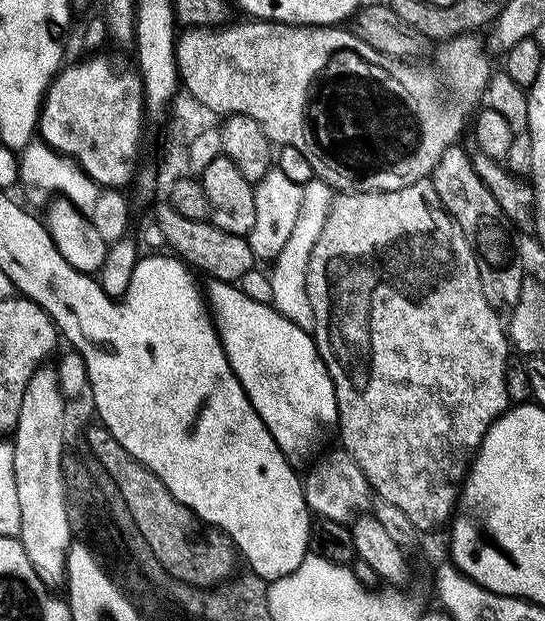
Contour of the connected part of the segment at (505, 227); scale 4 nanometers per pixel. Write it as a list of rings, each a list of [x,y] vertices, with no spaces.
[[[460,145],[451,147],[446,157],[442,157],[430,181],[438,193],[440,206],[456,218],[462,233],[466,233],[466,241],[478,261],[482,285],[486,289],[486,301],[490,301],[495,311],[511,313],[524,300],[526,290],[524,259],[516,244],[517,232],[513,224],[509,223],[502,205],[498,205],[494,193],[490,193],[482,177],[478,177],[472,164],[472,155],[462,148]]]

